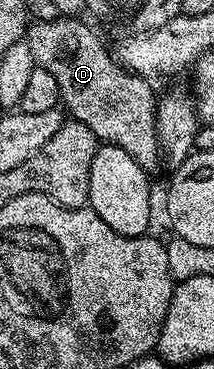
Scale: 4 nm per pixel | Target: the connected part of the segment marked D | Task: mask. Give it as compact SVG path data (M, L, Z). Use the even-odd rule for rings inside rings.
M70 16L47 22L36 20L28 26L25 42L33 53L36 66L45 69L56 78L60 104L68 116L78 123L85 124L102 144L117 145L137 161L143 171L153 173L159 165L159 159L161 163L159 134L156 131L158 96L149 85L150 80L120 66L110 50L105 49L98 35L83 21Z

